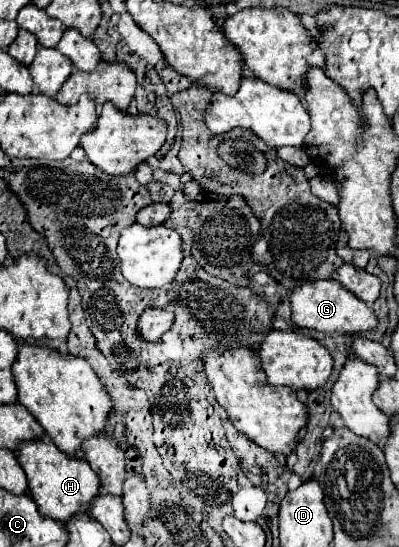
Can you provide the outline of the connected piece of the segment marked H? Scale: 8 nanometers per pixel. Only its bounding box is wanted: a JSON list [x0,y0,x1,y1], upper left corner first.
[18,441,100,525]

